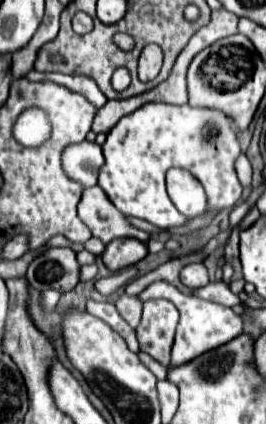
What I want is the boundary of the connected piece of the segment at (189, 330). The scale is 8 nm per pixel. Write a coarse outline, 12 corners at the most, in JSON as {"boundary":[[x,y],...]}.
{"boundary":[[154,281],[142,301],[180,311],[172,367],[228,343],[242,319],[224,305]]}

